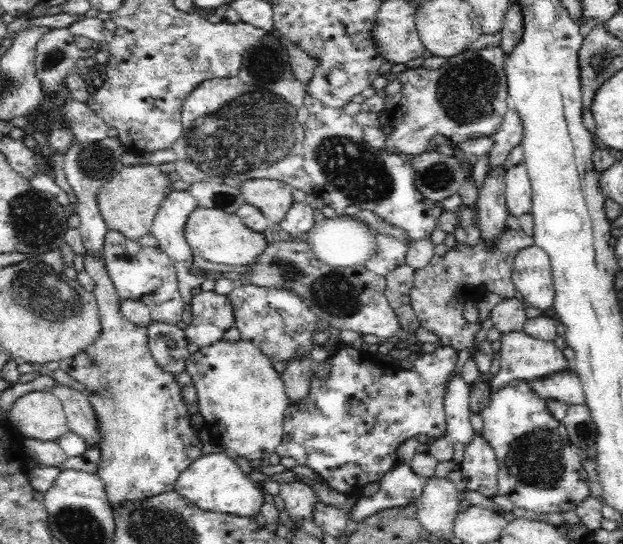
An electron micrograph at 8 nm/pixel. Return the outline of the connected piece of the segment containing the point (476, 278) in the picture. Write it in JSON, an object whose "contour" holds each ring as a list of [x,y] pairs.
{"contour":[[[508,229],[498,237],[494,245],[487,245],[480,239],[476,245],[456,243],[445,255],[434,255],[430,263],[414,273],[414,283],[410,290],[410,303],[418,323],[440,337],[442,346],[454,347],[458,351],[473,347],[478,331],[466,331],[468,321],[462,316],[467,301],[477,301],[486,291],[492,291],[510,299],[518,296],[512,274],[514,259],[518,251],[535,245],[531,236],[521,229]]]}

